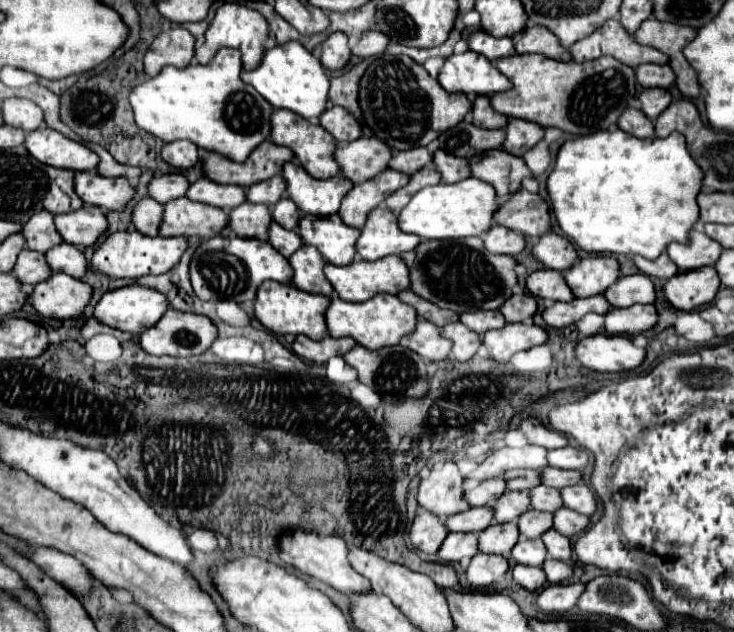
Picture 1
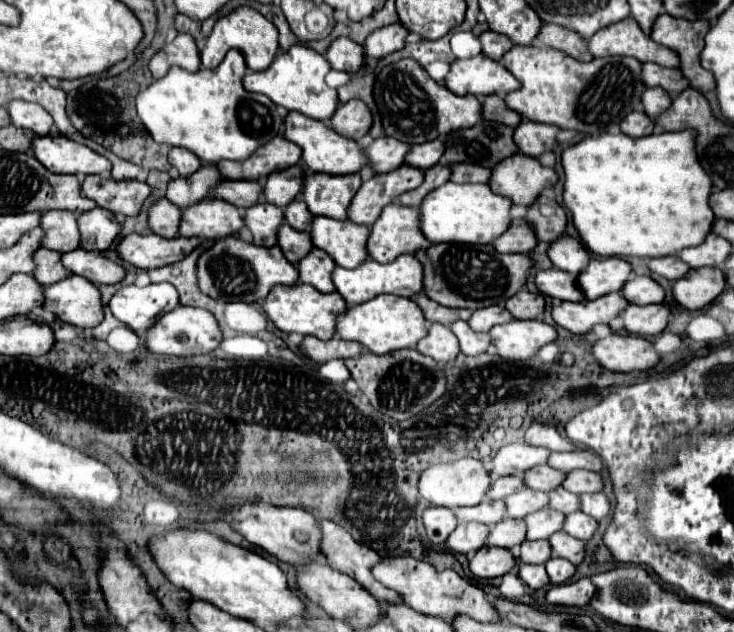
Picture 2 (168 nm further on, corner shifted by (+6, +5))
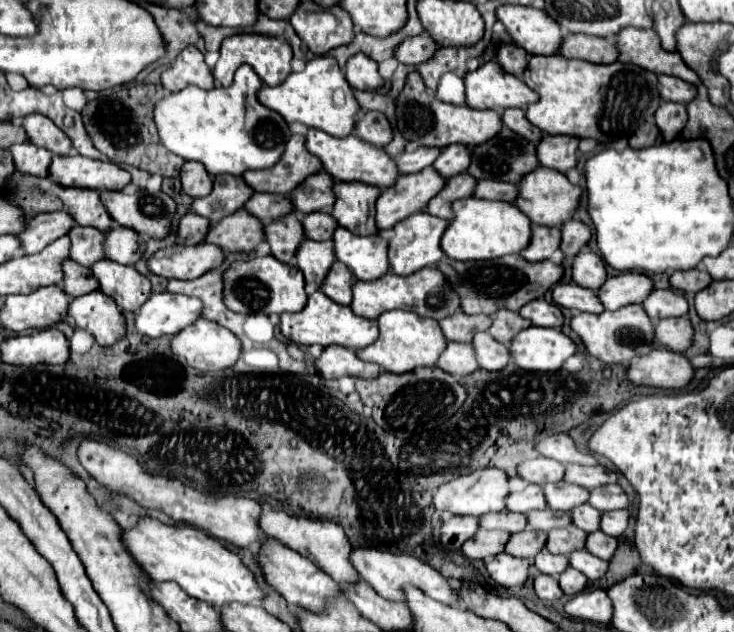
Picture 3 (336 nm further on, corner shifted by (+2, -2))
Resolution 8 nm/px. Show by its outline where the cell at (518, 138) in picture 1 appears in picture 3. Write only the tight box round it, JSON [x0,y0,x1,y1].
[538,136,580,172]

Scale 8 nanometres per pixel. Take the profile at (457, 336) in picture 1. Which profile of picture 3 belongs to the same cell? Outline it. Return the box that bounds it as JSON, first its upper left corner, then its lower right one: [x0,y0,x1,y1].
[472,332,510,370]

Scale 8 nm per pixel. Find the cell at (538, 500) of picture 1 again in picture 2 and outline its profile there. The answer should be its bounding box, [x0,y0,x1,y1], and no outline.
[548,487,580,515]

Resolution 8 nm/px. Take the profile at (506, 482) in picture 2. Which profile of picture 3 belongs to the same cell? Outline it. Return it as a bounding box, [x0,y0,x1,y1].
[506,484,546,512]

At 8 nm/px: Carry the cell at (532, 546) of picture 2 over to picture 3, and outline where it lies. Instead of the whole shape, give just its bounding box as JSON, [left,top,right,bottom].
[534,550,568,576]

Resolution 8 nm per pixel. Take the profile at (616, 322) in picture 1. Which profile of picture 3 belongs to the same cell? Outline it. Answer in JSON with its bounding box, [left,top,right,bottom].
[654,316,692,352]

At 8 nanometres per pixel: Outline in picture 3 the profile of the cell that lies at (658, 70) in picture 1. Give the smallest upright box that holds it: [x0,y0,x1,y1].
[658,74,696,104]

